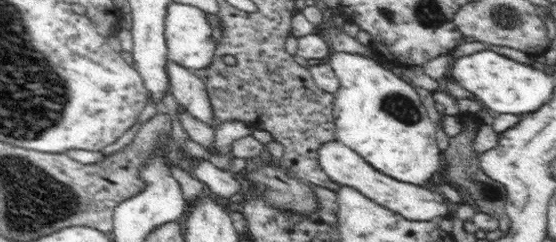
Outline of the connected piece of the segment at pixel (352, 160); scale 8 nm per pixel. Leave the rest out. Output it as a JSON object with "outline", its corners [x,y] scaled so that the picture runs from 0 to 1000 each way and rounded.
{"outline":[[[590,583],[572,616],[572,665],[581,707],[606,764],[621,764],[646,789],[662,822],[694,855],[707,880],[716,880],[739,913],[788,913],[811,888],[808,831],[790,798],[772,789],[755,764],[725,756],[676,702],[660,665],[653,661],[635,616],[617,603],[606,583]]]}

